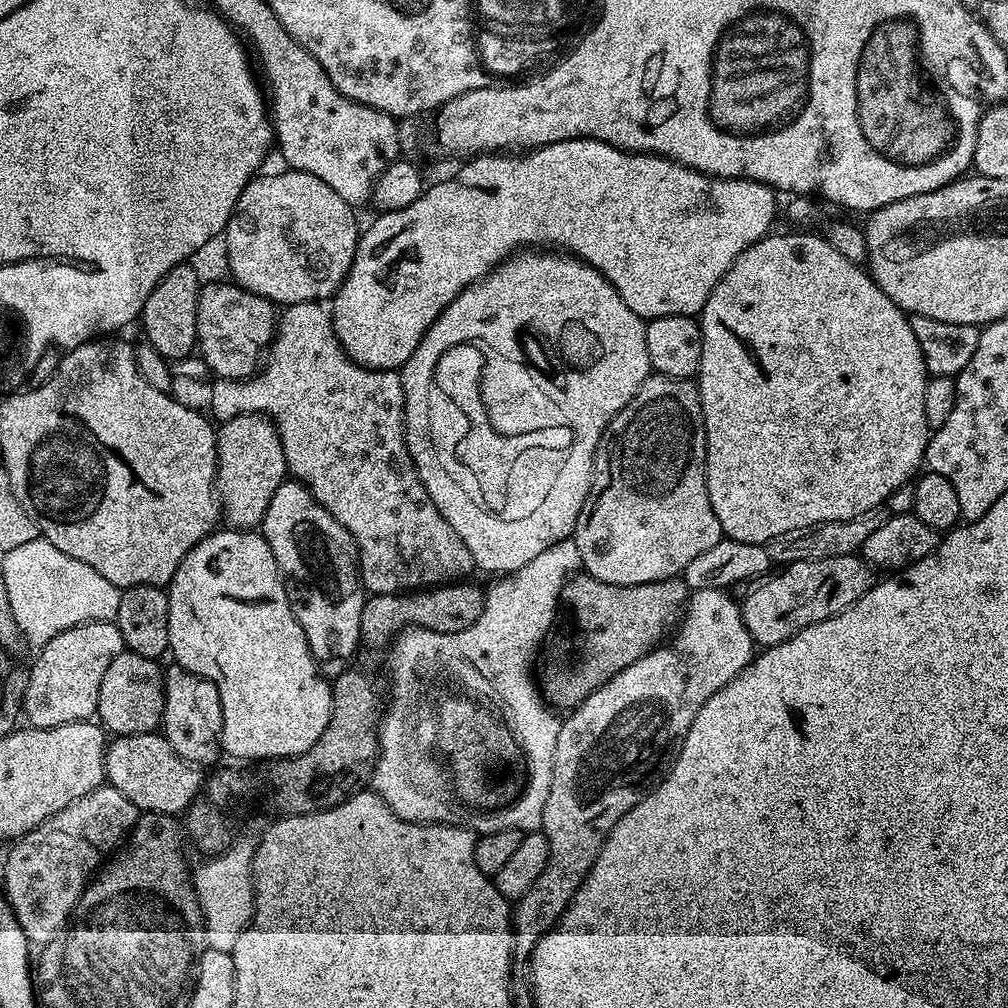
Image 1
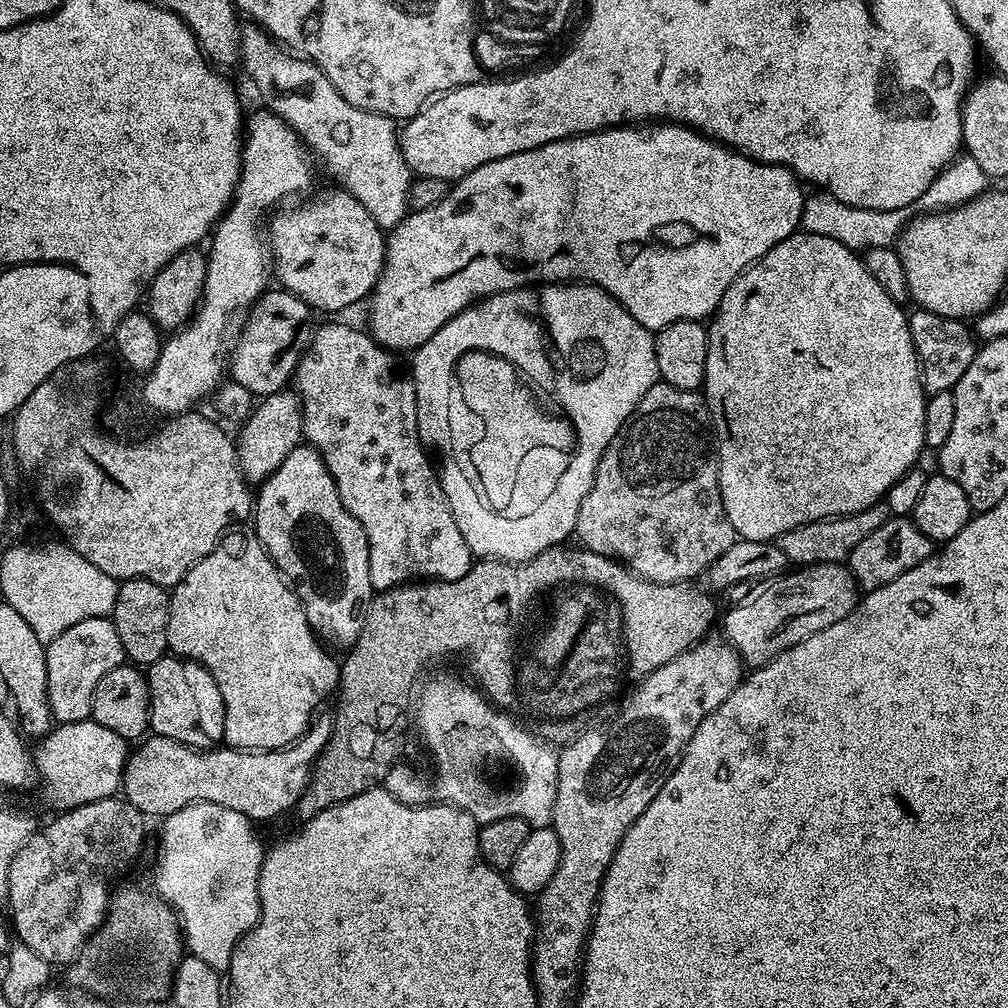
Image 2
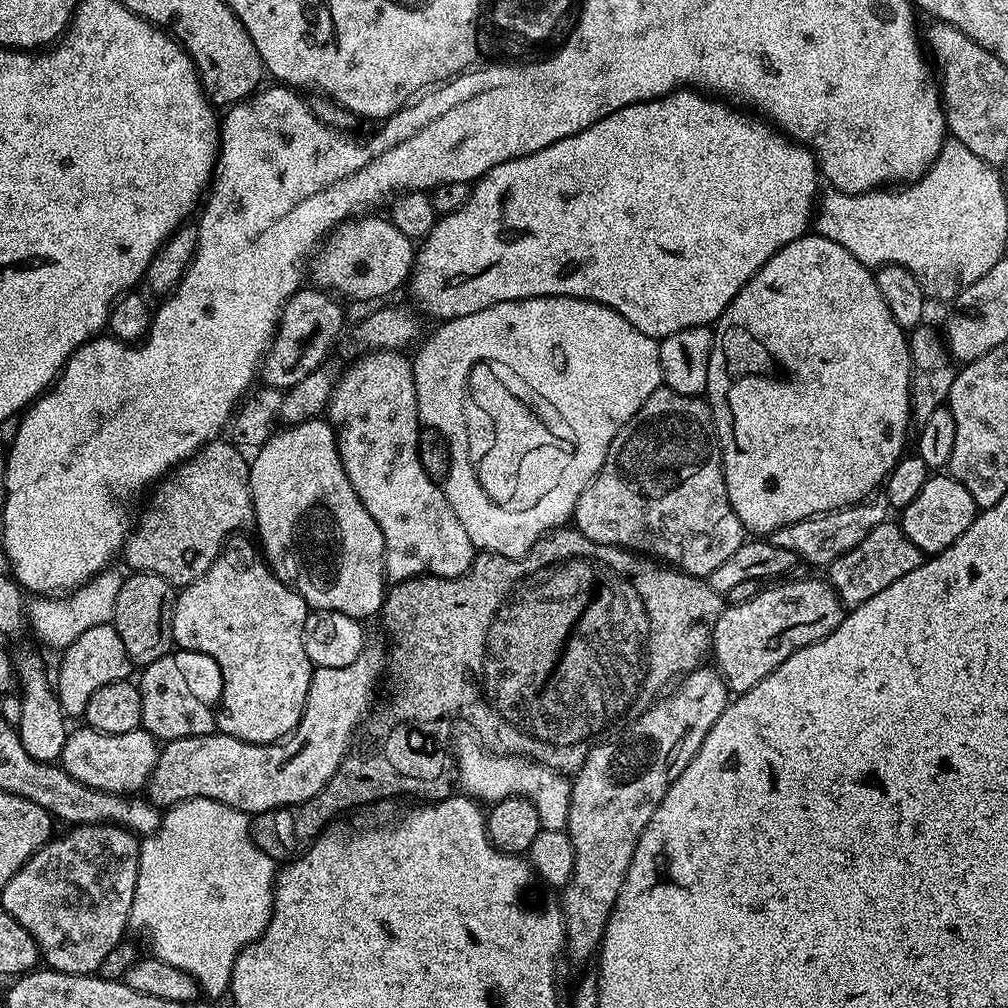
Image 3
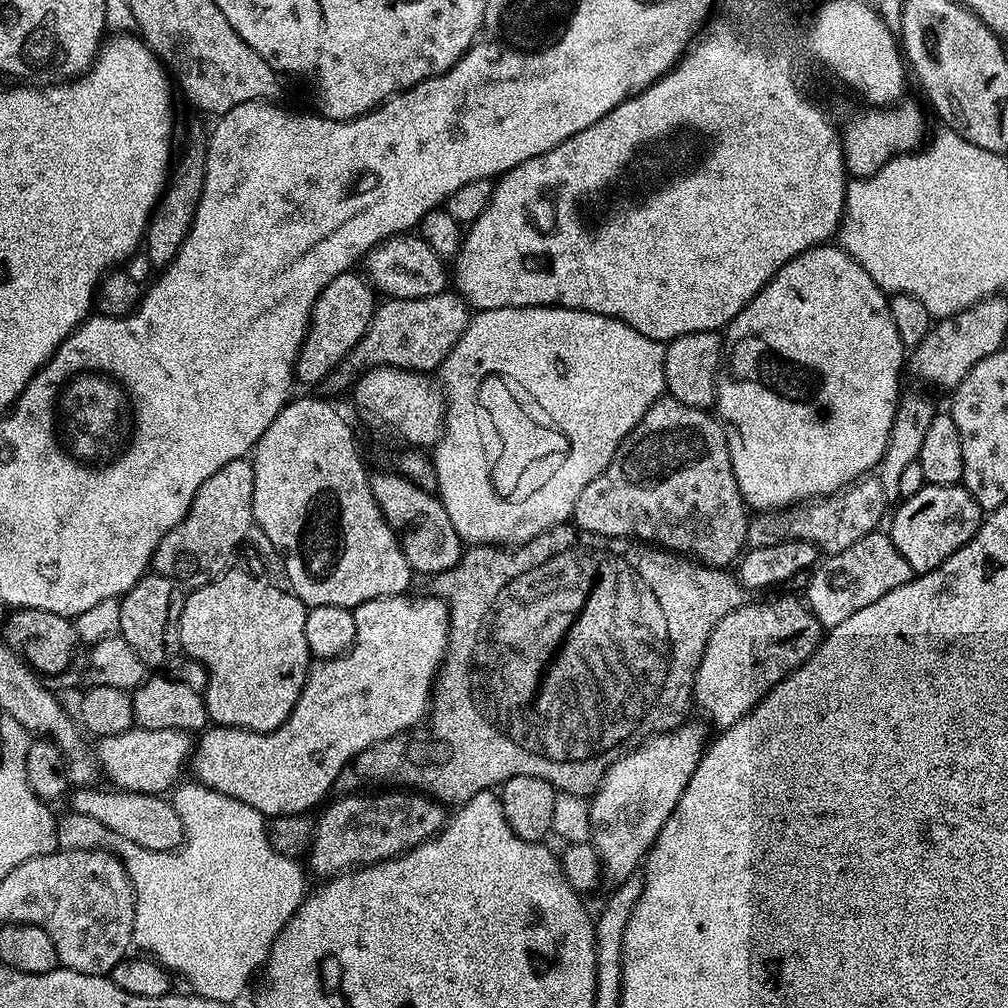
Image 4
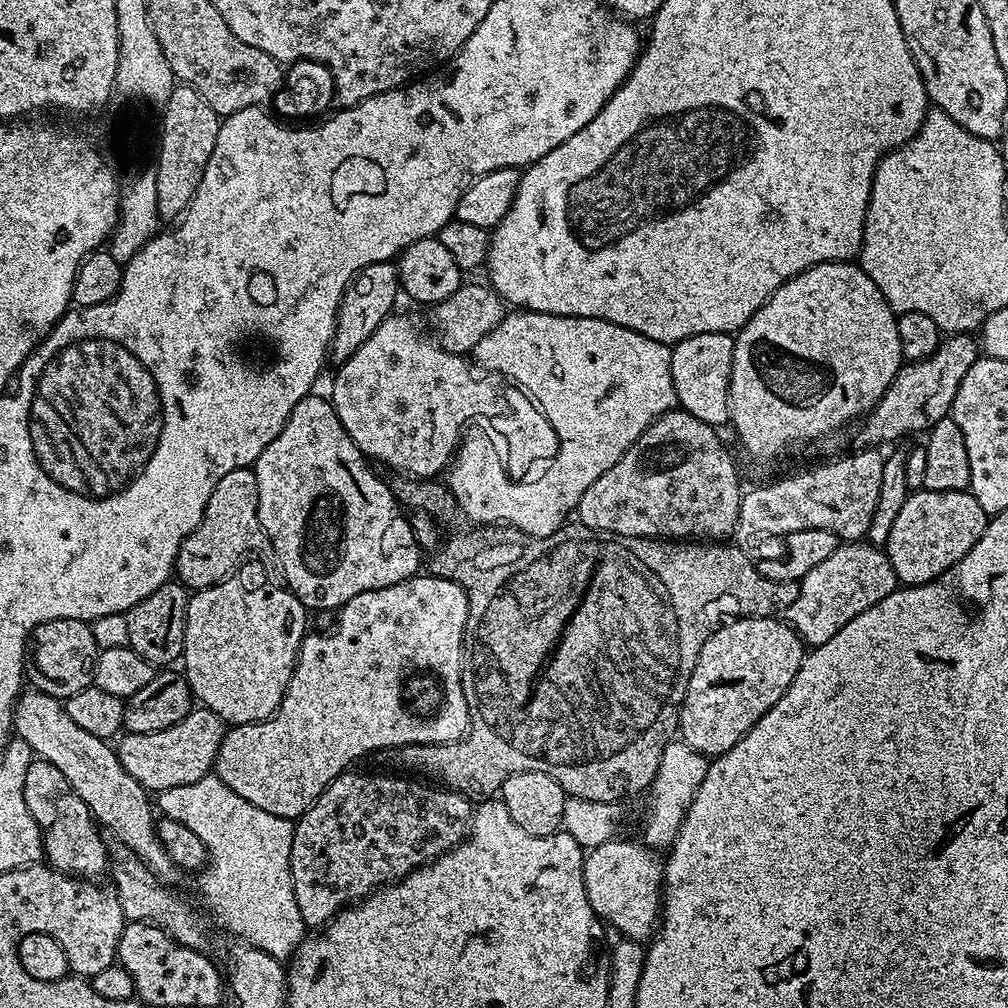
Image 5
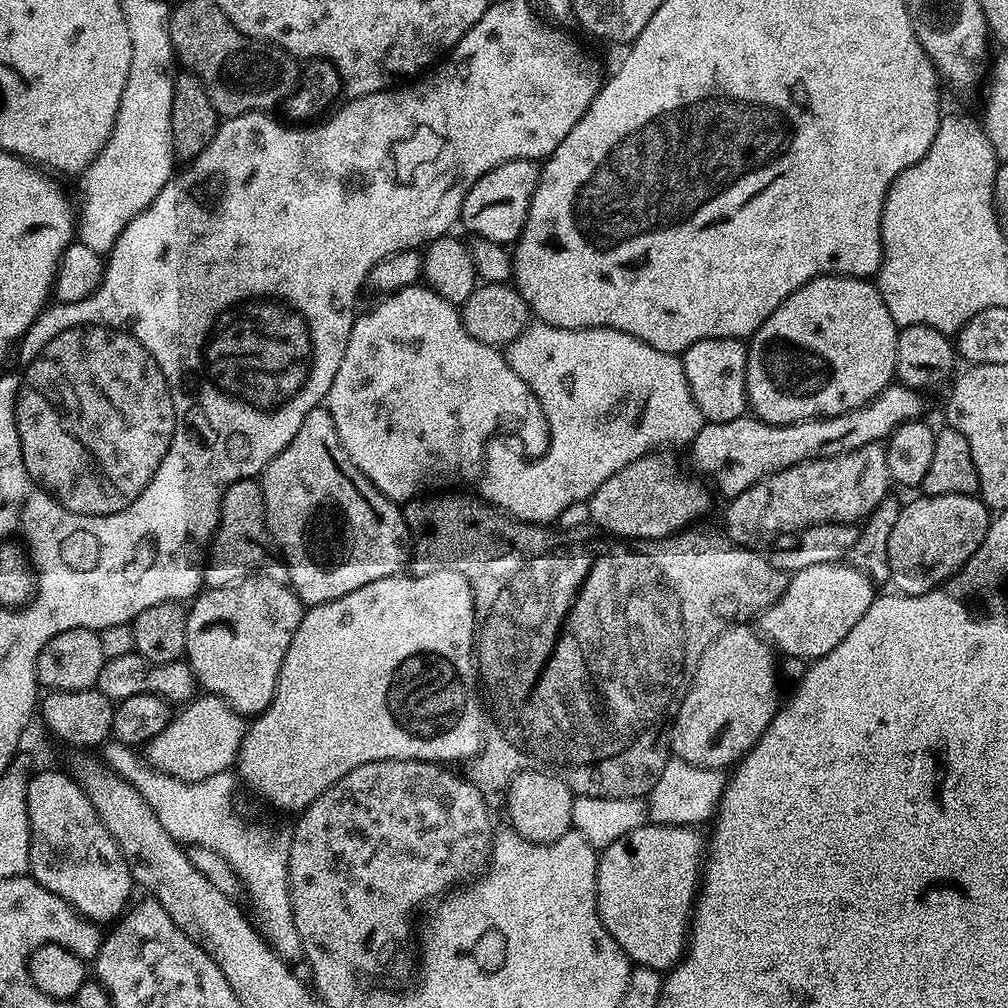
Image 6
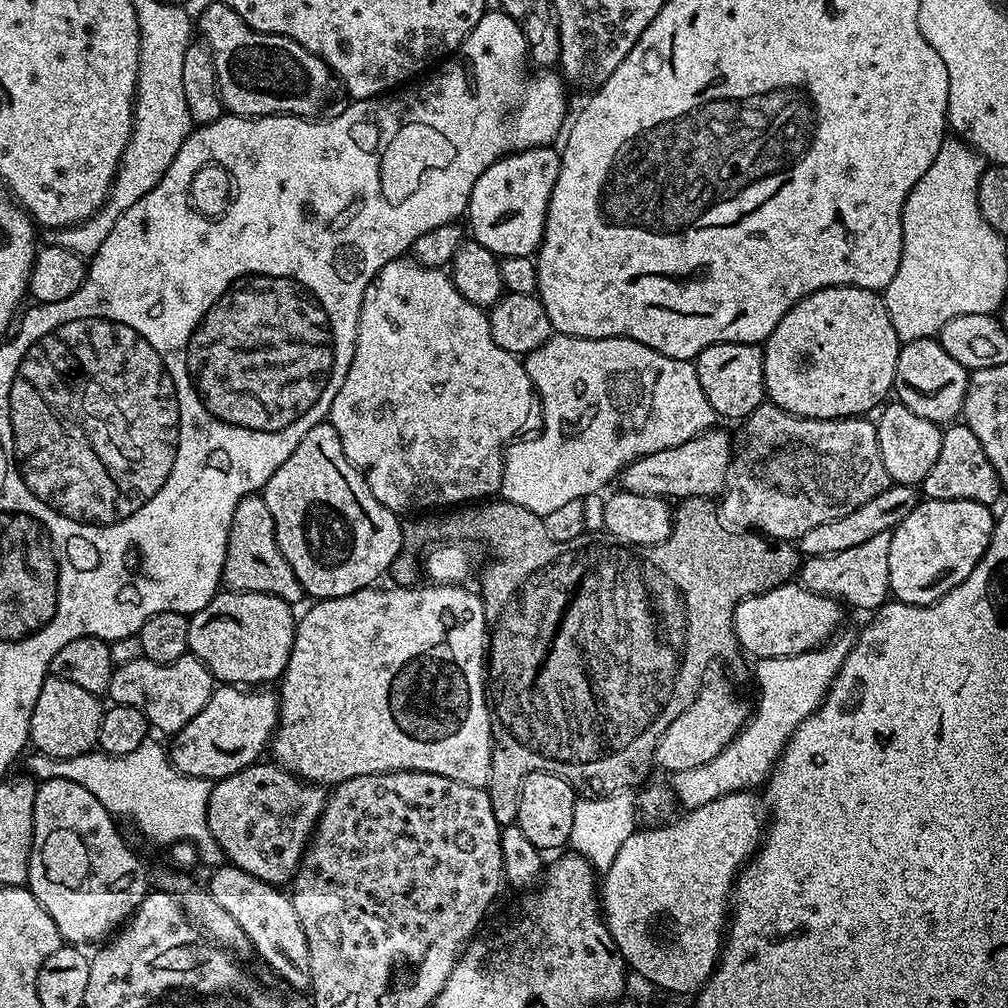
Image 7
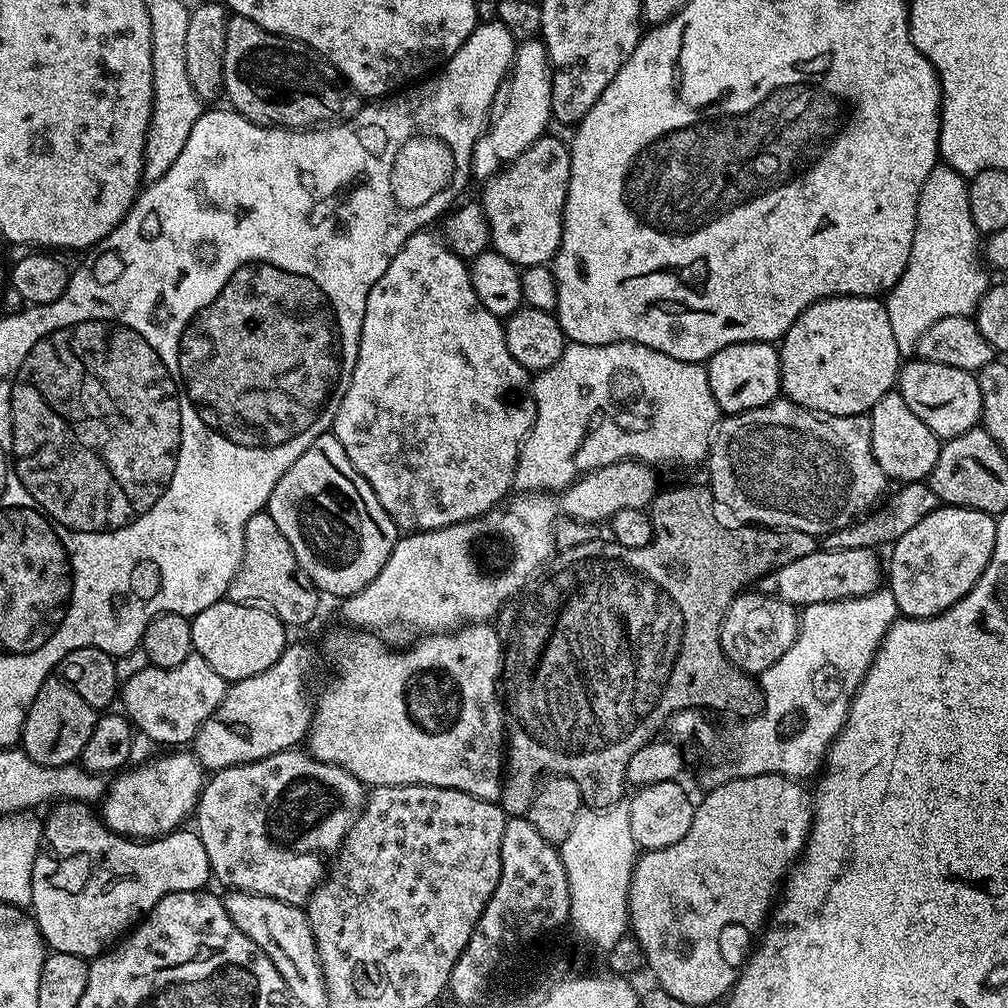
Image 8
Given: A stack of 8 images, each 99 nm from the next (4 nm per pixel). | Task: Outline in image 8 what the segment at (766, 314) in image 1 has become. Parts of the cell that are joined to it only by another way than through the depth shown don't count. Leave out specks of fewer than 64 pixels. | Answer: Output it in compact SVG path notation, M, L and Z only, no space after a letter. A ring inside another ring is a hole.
M830 296L826 300L820 300L817 304L811 304L799 318L790 326L790 330L779 341L780 353L780 391L787 399L793 400L798 406L809 408L815 412L825 412L831 416L863 416L871 413L872 407L880 401L887 392L893 391L898 380L898 373L902 363L902 353L898 350L898 342L894 342L894 330L890 330L890 318L888 309L879 299L871 296Z

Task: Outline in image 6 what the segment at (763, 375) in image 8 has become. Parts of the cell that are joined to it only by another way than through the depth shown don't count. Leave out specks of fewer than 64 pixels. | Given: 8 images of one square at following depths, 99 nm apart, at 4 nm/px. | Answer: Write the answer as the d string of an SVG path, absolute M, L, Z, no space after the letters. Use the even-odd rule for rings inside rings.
M702 338L682 354L690 394L705 421L714 424L730 422L749 411L746 390L747 357L745 341L734 338Z

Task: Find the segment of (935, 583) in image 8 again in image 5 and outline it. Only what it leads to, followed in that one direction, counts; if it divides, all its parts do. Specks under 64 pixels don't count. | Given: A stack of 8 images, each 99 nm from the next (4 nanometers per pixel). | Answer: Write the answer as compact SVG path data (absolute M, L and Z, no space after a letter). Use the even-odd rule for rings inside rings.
M916 490L898 510L886 551L894 566L894 574L901 585L925 584L938 574L950 570L968 553L970 546L982 538L990 517L972 497L971 491L930 492Z

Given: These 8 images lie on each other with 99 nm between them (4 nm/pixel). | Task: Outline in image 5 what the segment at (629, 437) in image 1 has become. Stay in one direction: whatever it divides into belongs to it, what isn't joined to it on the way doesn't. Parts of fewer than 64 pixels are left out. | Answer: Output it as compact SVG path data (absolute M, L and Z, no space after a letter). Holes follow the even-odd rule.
M683 410L664 412L582 494L579 523L615 535L720 542L736 531L740 476L715 427Z

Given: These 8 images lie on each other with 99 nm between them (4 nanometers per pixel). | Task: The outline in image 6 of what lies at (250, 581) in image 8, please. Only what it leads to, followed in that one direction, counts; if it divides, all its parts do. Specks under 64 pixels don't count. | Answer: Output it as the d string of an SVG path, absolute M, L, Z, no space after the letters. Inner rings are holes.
M259 479L239 480L228 485L220 503L220 521L212 533L204 561L204 583L208 588L229 588L253 574L263 574L269 580L287 581L288 567L278 555L270 539L264 517L264 495Z

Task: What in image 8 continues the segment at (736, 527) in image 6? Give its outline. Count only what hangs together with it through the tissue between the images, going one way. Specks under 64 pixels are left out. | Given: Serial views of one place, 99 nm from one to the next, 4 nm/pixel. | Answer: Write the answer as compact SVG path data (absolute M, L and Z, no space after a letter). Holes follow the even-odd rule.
M787 398L774 399L754 410L721 415L708 439L707 464L706 484L712 489L713 501L724 507L737 525L802 530L817 538L865 515L890 488L888 475L872 453L871 415L831 416L798 406Z

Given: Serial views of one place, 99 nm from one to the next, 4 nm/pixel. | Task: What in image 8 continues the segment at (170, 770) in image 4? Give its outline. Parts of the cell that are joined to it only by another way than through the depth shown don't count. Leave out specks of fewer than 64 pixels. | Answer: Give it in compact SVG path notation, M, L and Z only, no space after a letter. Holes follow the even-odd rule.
M289 643L284 652L262 674L229 683L218 710L206 718L194 741L194 755L205 770L270 758L270 754L296 748L307 737L312 724L313 701L308 700L304 679L312 672L312 652L304 644Z

